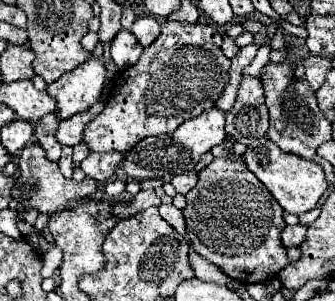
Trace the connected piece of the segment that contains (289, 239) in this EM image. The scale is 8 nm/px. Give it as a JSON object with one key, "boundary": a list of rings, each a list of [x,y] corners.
{"boundary":[[[293,225],[293,227],[285,227],[281,231],[281,241],[283,241],[283,247],[299,247],[303,241],[305,241],[305,235],[307,235],[307,227],[303,225]]]}

